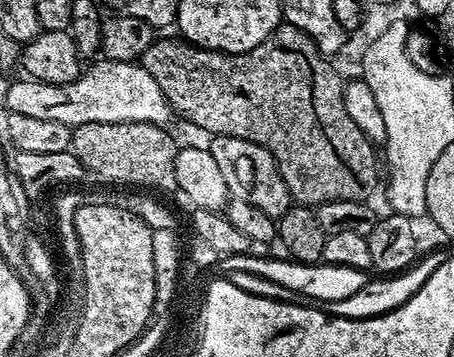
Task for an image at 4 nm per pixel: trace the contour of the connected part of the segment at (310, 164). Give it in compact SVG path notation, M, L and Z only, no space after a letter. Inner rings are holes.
M280 26L265 42L261 42L259 48L254 48L251 52L211 52L208 48L197 48L193 44L187 43L182 38L174 38L175 40L156 39L155 43L149 46L149 50L143 55L141 61L143 69L149 74L153 74L153 82L157 82L157 86L161 90L161 94L171 103L172 109L176 113L179 112L191 124L196 124L201 131L207 132L211 136L232 136L233 138L245 138L249 142L257 142L257 146L265 146L265 150L269 150L269 154L273 154L273 158L279 167L281 178L285 182L285 186L289 186L292 201L298 202L303 206L318 206L325 202L337 202L338 200L362 200L368 199L367 195L375 188L375 183L380 183L381 168L375 165L375 152L371 141L365 138L365 134L361 134L361 130L357 130L357 125L353 123L353 118L349 118L349 114L345 114L345 102L343 101L343 85L344 77L339 77L339 72L334 68L332 61L319 51L317 45L312 42L303 32L290 26Z

